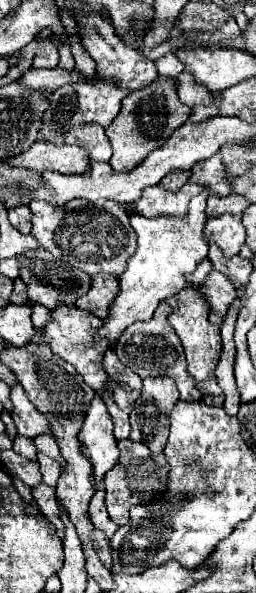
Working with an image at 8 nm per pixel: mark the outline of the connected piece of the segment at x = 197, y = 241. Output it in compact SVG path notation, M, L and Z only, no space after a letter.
M203 190L201 194L193 196L189 200L187 216L175 218L175 216L157 216L157 218L145 218L145 216L133 216L131 226L137 232L139 248L135 256L131 256L125 274L121 274L121 292L115 298L109 318L105 320L105 326L97 330L97 338L109 338L115 340L119 334L137 320L149 320L165 298L177 294L185 286L185 274L193 272L197 268L197 260L207 256L207 240L203 236L205 226L205 206L207 206L209 190Z

